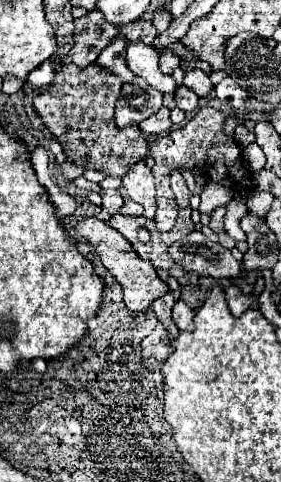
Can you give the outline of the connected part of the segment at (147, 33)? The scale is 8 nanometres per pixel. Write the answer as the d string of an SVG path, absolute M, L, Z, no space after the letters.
M136 20L136 22L128 22L126 26L120 26L120 32L126 40L130 42L144 42L144 44L152 44L154 38L158 36L154 24L150 20Z

